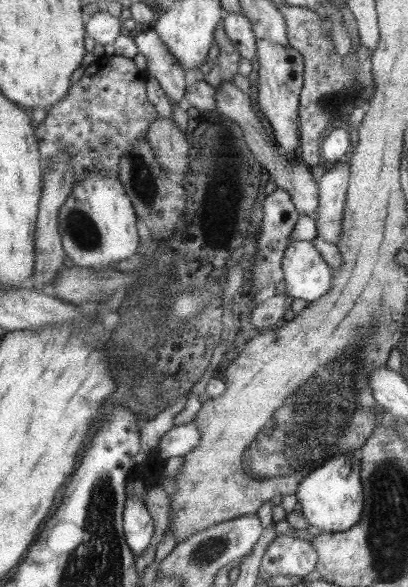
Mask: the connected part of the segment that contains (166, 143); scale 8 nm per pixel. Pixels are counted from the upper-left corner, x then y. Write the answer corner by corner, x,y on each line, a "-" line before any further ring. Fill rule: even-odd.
159,116
151,123
146,139
151,144
157,161
168,171
170,177
183,181
187,171
189,142
175,120

